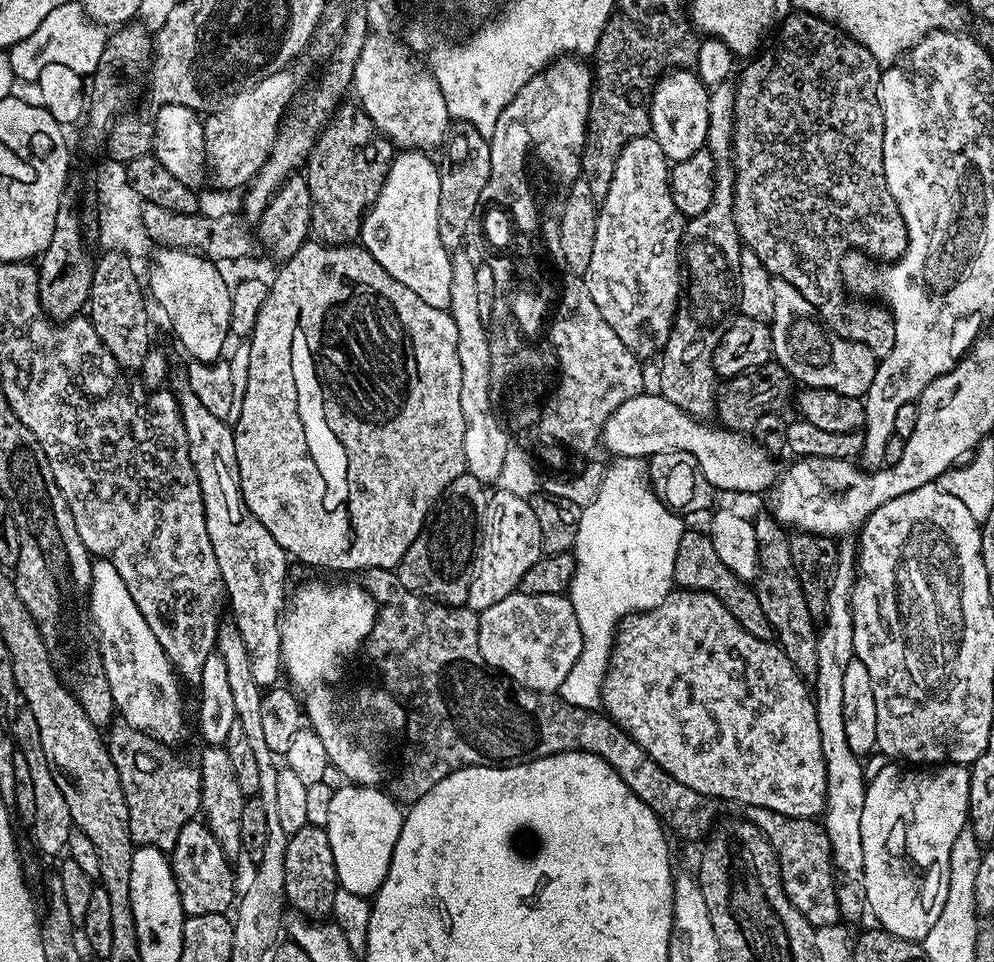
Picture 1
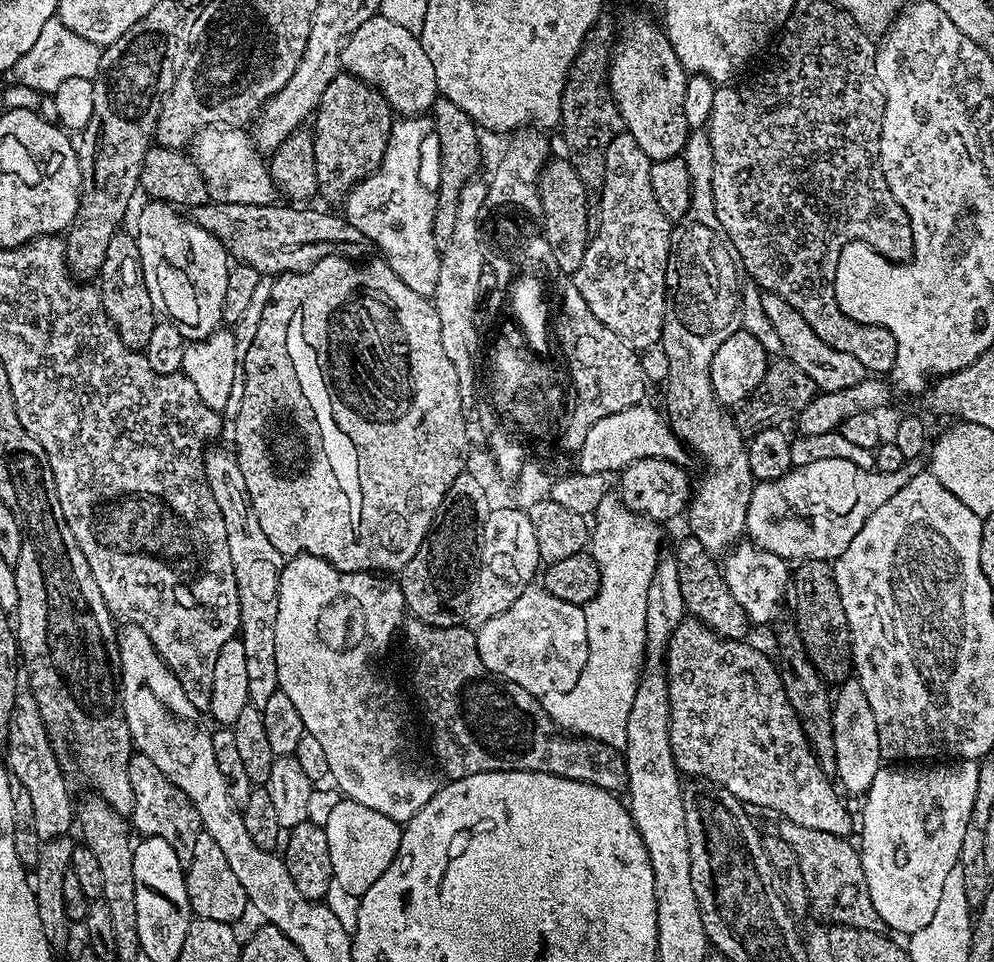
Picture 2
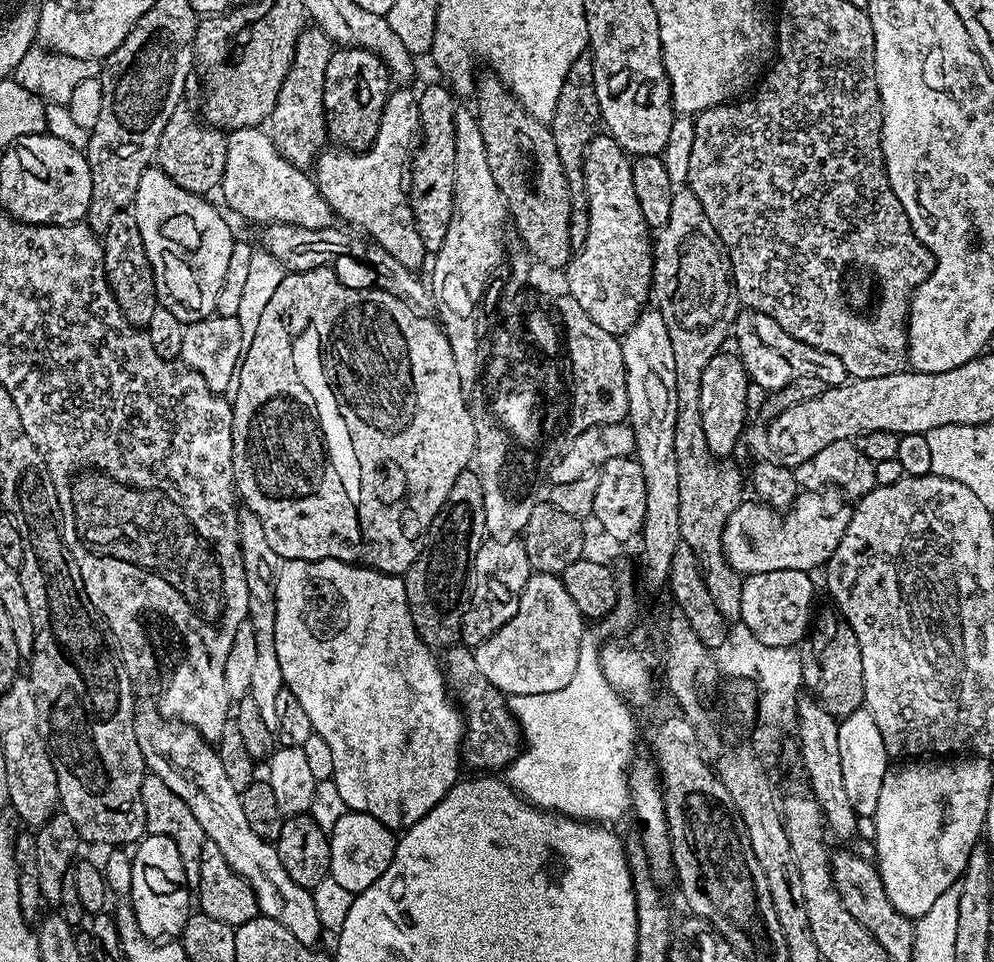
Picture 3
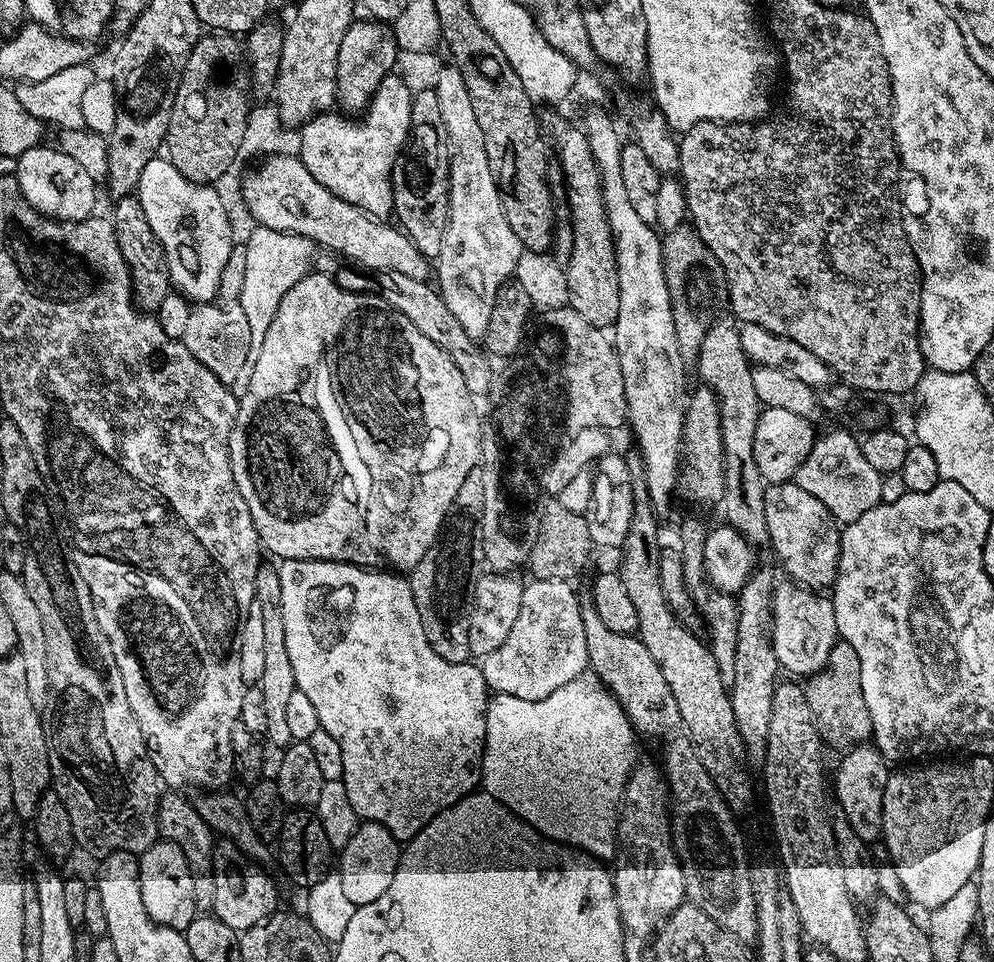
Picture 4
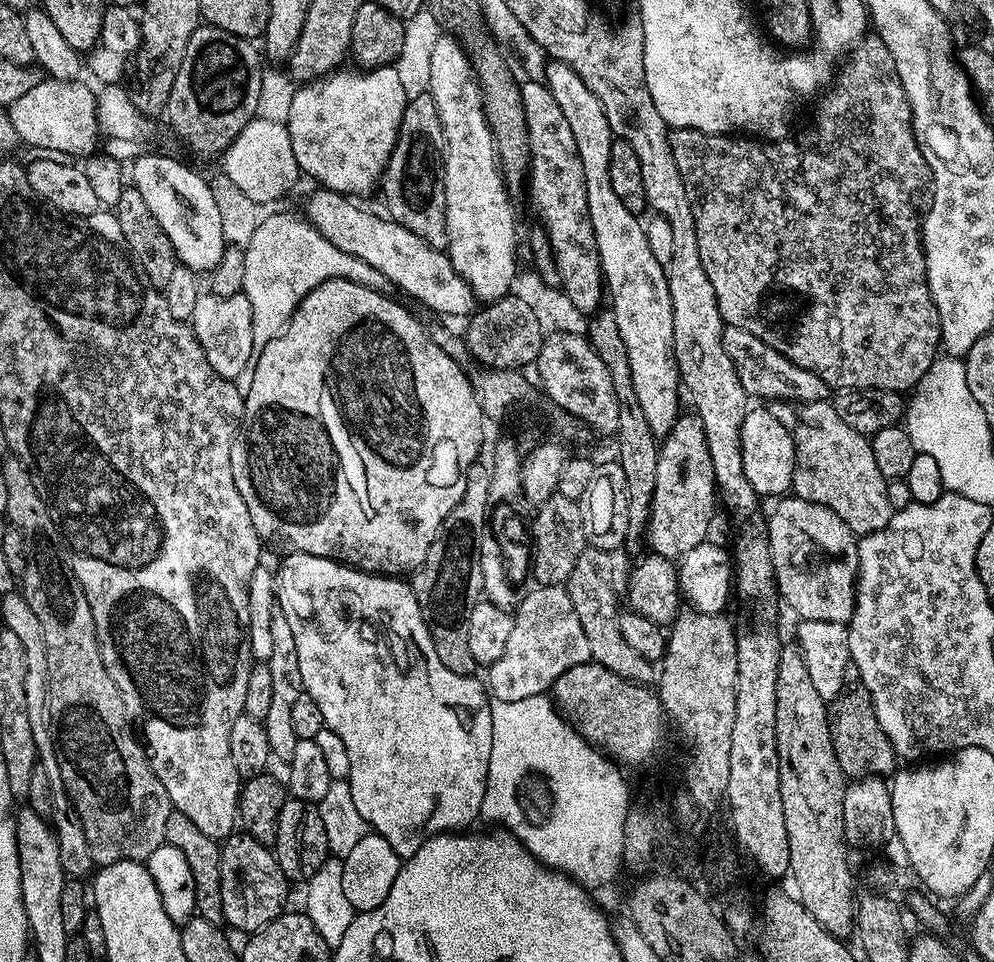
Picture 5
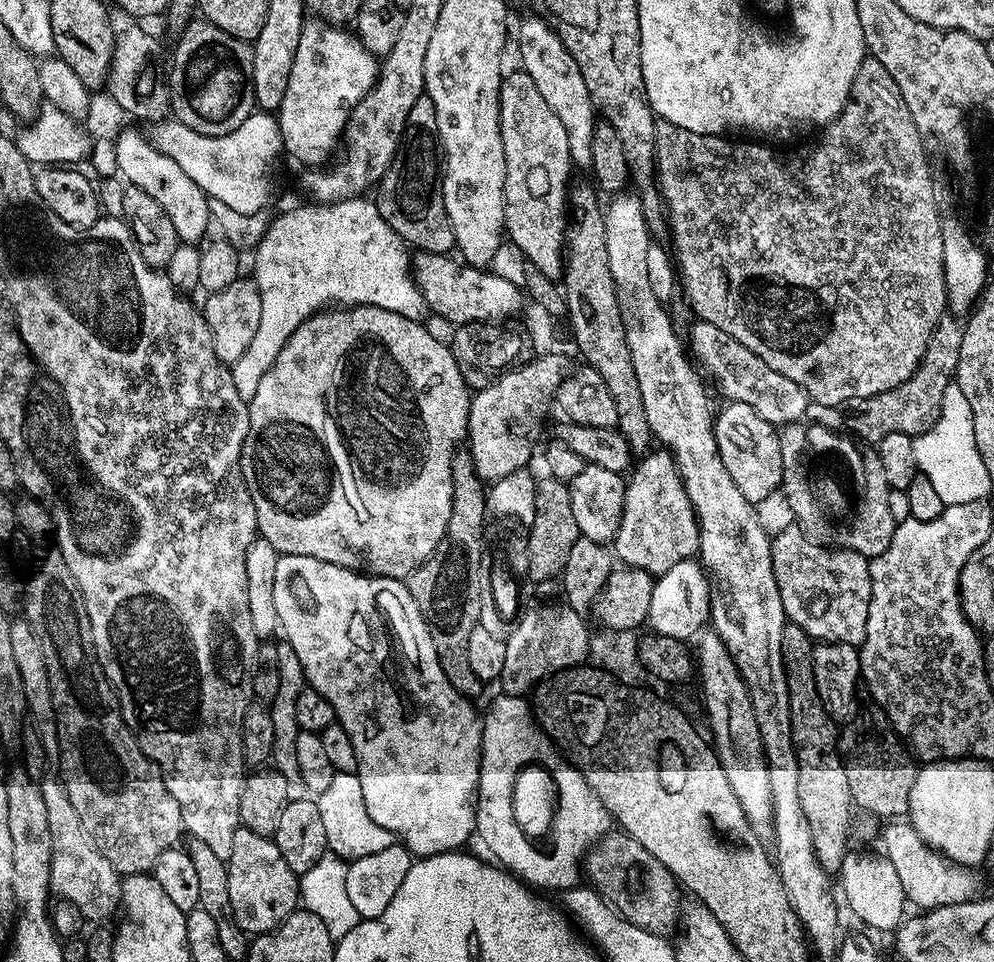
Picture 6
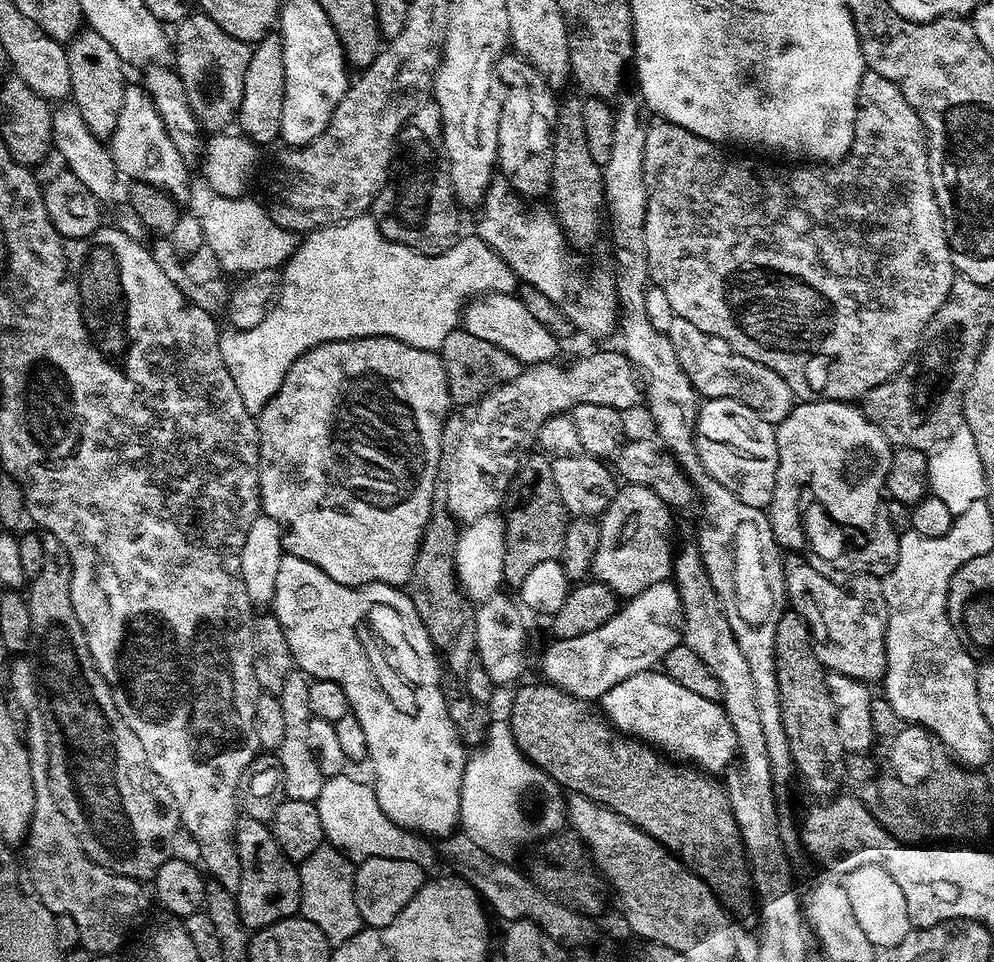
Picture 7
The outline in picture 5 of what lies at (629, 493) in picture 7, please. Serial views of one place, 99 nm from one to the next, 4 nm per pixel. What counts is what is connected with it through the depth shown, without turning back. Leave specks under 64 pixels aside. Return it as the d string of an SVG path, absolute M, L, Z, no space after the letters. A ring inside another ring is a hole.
M677 416L674 426L663 437L659 449L658 478L654 486L652 513L648 519L646 537L652 543L651 551L655 555L680 558L692 547L709 539L708 527L716 512L715 504L718 504L714 465L706 446L706 430L699 416Z

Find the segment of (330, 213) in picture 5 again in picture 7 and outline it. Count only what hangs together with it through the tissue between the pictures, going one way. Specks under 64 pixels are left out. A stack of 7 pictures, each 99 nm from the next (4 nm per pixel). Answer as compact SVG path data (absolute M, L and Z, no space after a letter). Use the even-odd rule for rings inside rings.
M490 292L469 300L462 309L462 327L464 331L474 334L474 338L482 338L506 350L521 365L547 364L557 359L558 340L526 310L519 295L507 296Z

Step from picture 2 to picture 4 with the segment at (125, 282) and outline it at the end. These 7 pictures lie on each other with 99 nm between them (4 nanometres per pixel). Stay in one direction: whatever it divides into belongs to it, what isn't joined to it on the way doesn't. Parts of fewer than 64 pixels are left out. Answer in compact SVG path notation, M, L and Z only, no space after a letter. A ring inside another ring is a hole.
M135 195L119 197L115 203L116 209L110 213L110 219L118 250L122 252L128 273L132 275L132 299L141 312L156 314L170 293L168 264L164 260L164 251L154 230L150 230L150 222L146 222L142 206Z

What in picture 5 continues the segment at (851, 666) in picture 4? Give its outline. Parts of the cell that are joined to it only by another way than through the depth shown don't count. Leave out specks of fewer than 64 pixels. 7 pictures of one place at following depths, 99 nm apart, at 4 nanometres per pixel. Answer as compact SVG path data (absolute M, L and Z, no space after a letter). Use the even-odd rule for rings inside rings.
M855 687L841 692L830 708L828 729L832 735L832 748L836 751L836 758L849 773L852 771L851 775L856 778L865 774L895 773L898 768L898 757L885 738L884 731L880 729L872 699L864 687Z

